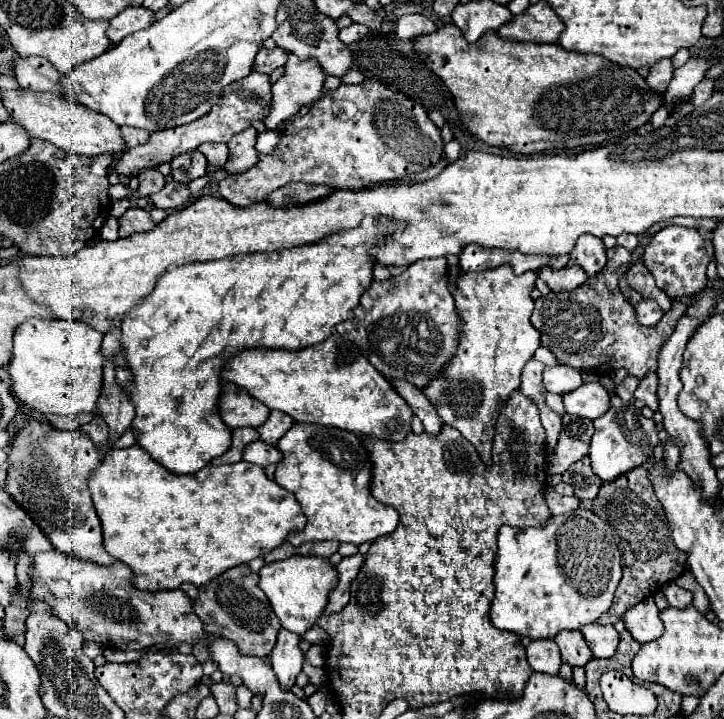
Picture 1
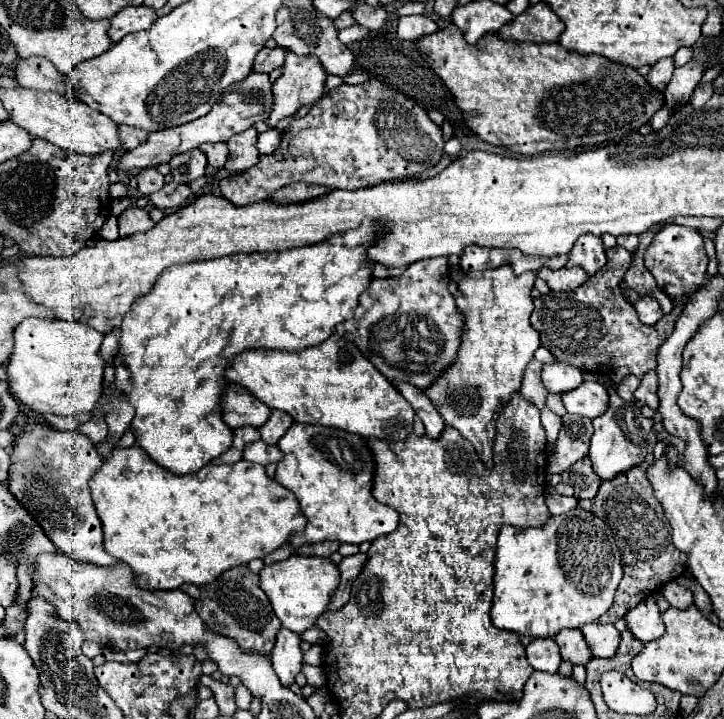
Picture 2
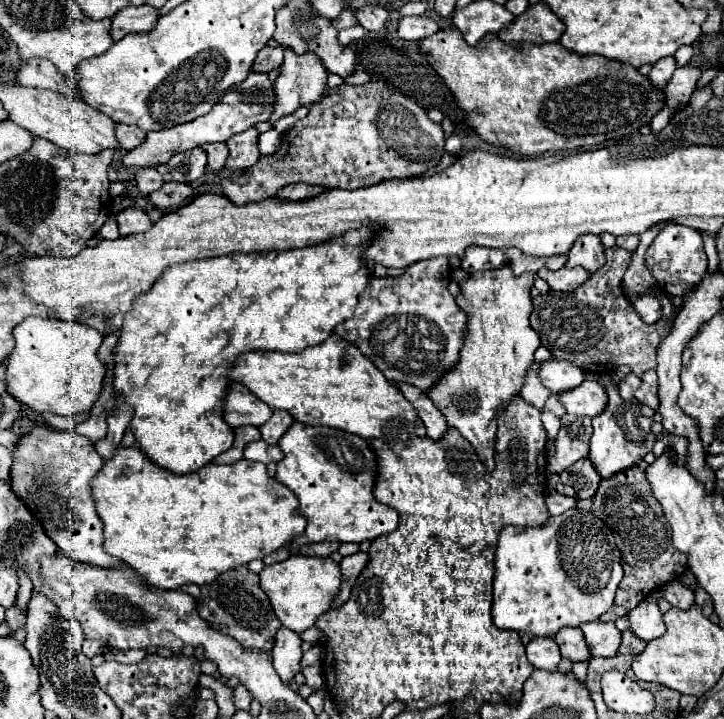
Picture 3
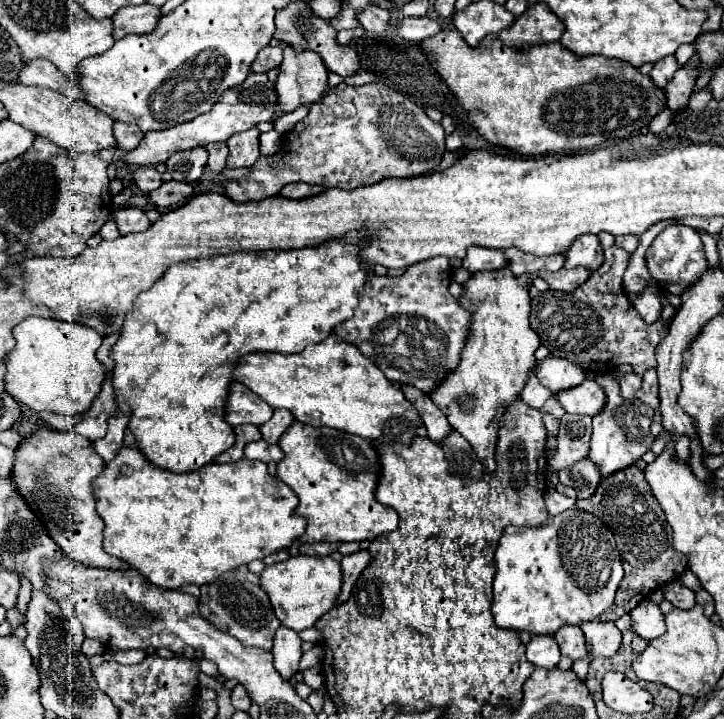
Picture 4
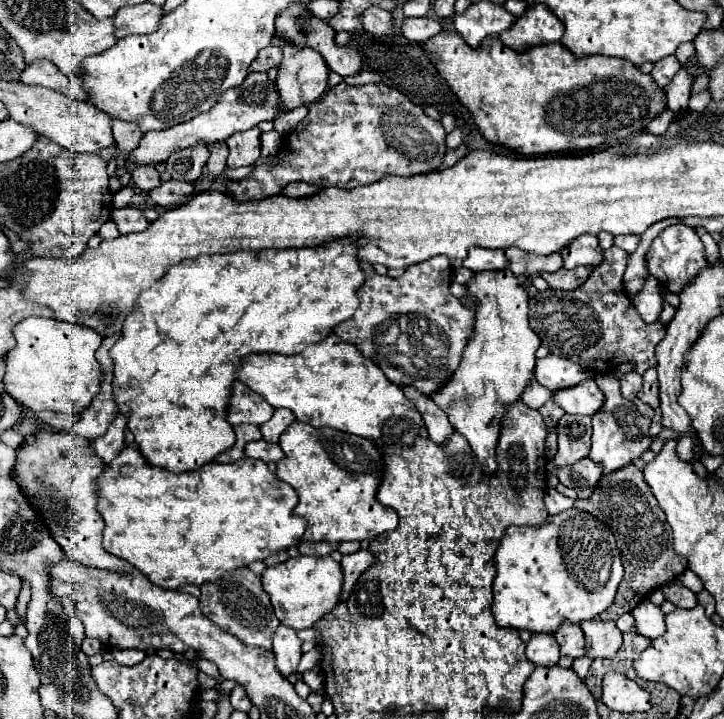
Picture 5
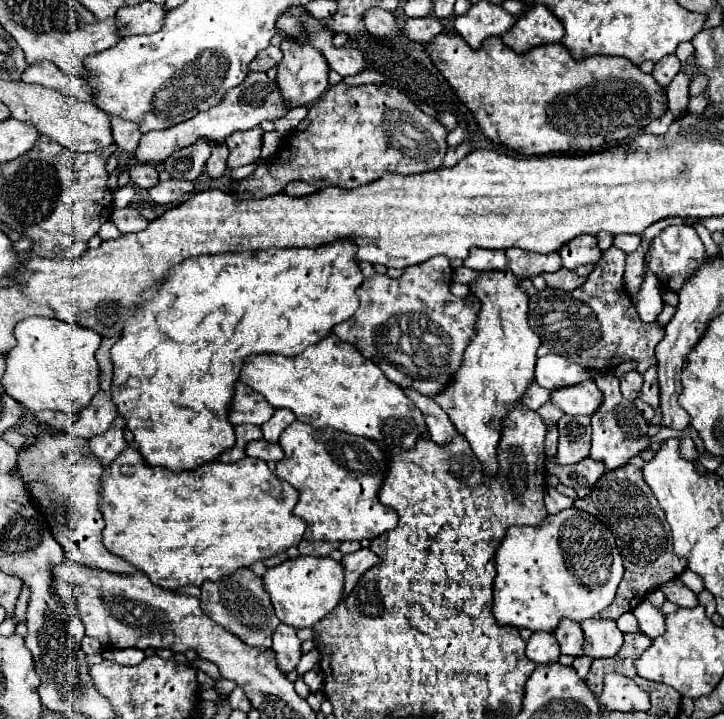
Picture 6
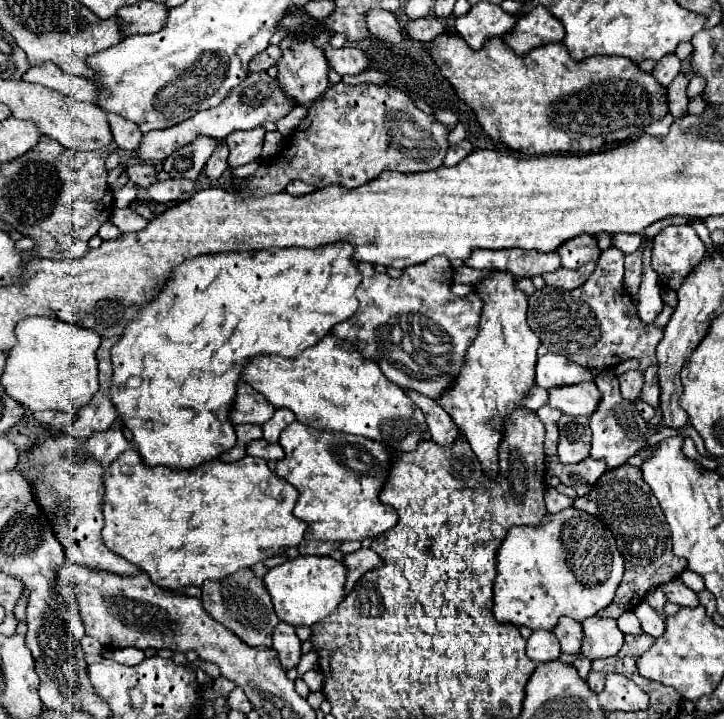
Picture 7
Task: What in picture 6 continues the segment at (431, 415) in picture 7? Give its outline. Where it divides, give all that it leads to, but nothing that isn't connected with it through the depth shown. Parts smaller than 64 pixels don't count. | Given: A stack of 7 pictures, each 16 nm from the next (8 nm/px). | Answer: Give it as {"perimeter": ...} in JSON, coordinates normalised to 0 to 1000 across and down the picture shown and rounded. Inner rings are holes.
{"perimeter":[[[558,540],[558,548],[575,562],[575,567],[580,567],[580,573],[586,576],[588,592],[591,592],[591,604],[602,618],[616,618],[624,612],[624,606],[630,604],[630,595],[624,592],[622,581],[613,576],[613,570],[591,551],[575,545],[572,540]]]}

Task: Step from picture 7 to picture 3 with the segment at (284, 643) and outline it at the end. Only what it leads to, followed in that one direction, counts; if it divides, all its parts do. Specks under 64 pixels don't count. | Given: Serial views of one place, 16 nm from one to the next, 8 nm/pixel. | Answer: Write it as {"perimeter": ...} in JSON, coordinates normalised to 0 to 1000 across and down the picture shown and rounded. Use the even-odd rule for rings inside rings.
{"perimeter":[[[387,873],[387,879],[381,882],[381,893],[376,901],[376,924],[392,951],[403,951],[406,940],[414,935],[414,896],[414,885],[398,873]]]}

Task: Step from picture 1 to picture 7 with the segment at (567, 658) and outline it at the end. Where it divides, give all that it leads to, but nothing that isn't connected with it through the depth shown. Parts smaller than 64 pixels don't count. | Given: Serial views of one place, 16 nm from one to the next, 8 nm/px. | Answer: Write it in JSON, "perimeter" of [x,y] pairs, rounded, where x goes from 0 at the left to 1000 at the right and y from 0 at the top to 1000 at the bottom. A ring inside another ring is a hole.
{"perimeter":[[[773,862],[765,882],[768,882],[779,910],[801,910],[804,871],[796,868],[796,862]]]}

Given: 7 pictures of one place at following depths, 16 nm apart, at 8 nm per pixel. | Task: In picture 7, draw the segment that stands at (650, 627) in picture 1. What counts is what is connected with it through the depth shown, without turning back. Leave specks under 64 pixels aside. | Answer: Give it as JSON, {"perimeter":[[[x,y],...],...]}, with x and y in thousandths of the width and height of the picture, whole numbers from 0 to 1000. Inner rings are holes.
{"perimeter":[[[892,834],[884,837],[873,851],[876,851],[878,860],[884,862],[887,879],[892,879],[895,885],[909,887],[909,885],[917,879],[917,860],[914,860]]]}

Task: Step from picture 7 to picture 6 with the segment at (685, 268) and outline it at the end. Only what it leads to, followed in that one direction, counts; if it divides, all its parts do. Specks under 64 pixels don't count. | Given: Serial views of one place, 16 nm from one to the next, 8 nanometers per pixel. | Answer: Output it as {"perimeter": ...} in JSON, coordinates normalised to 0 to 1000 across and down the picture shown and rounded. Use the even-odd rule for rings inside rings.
{"perimeter":[[[939,312],[939,314],[923,314],[906,328],[898,342],[896,371],[914,394],[921,394],[923,403],[936,406],[945,392],[961,381],[961,376],[972,367],[972,339],[964,331],[961,320],[956,314]]]}

